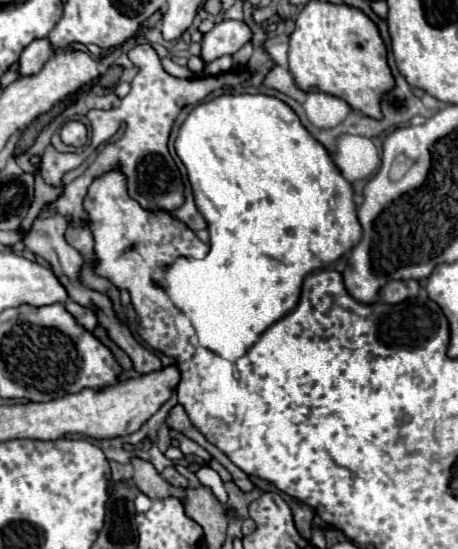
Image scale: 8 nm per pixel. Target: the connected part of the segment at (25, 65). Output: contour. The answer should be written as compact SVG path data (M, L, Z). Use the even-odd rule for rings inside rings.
M34 40L28 48L24 48L18 60L18 76L34 76L42 70L46 60L50 58L52 48L48 40Z

